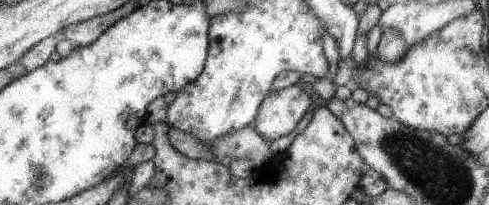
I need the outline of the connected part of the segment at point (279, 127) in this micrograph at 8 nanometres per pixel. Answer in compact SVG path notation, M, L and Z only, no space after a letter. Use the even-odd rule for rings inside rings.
M299 84L275 90L265 98L253 125L262 135L275 140L293 132L311 106L311 96Z

